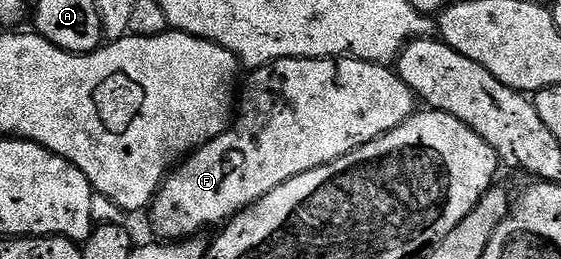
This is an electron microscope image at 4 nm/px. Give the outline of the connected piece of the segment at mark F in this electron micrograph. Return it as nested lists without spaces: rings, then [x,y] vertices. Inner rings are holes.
[[[283,58],[282,60],[272,60],[270,64],[264,64],[259,69],[248,73],[249,81],[244,81],[239,92],[239,115],[232,121],[231,127],[223,134],[219,134],[211,142],[189,153],[180,164],[176,165],[165,177],[160,190],[153,197],[151,213],[153,212],[153,224],[157,227],[156,239],[161,242],[182,242],[201,234],[204,228],[209,228],[212,224],[216,226],[224,225],[233,219],[239,212],[250,208],[252,204],[262,200],[275,186],[303,174],[307,170],[315,170],[319,166],[327,166],[347,154],[351,154],[356,148],[361,148],[367,142],[379,138],[384,132],[395,130],[413,115],[418,107],[419,101],[409,87],[397,77],[396,71],[392,67],[384,64],[373,64],[370,60],[355,60],[352,58],[326,58],[323,60],[300,60],[299,58]]]

